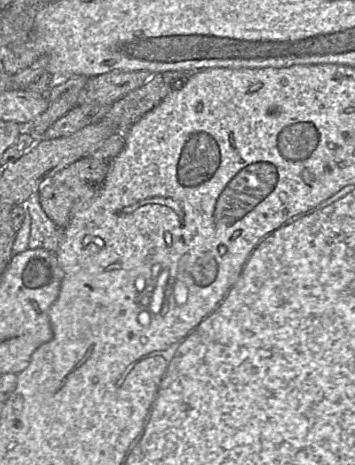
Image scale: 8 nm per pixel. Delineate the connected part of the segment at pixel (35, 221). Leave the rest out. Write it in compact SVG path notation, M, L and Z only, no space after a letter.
M32 194L25 202L25 210L31 217L28 249L41 248L56 252L63 238L63 229L58 227L44 212L39 194Z

